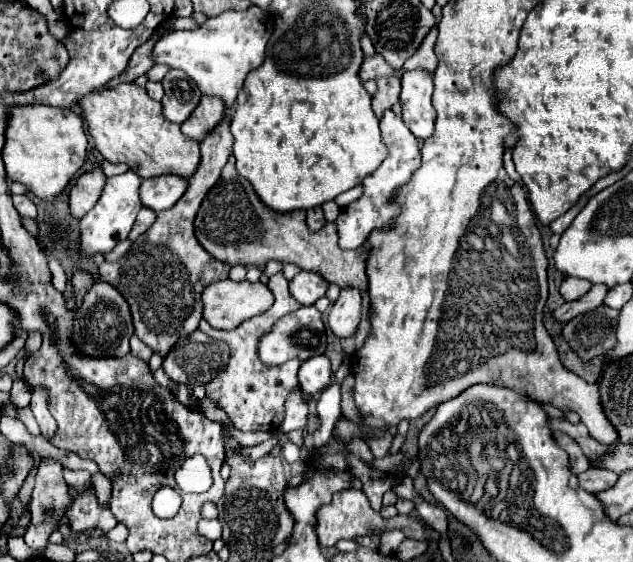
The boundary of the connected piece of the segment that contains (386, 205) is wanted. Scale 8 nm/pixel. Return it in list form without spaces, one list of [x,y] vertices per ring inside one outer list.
[[[386,111],[382,117],[382,141],[388,149],[388,157],[382,161],[382,165],[362,181],[364,193],[360,199],[352,201],[346,205],[336,221],[338,227],[338,245],[340,249],[358,249],[364,241],[368,241],[370,233],[374,229],[390,229],[394,219],[400,215],[400,207],[394,205],[394,197],[400,189],[410,179],[410,173],[414,173],[416,167],[420,167],[420,149],[416,137],[410,133],[410,129],[404,125],[402,117],[398,117],[394,111]]]

